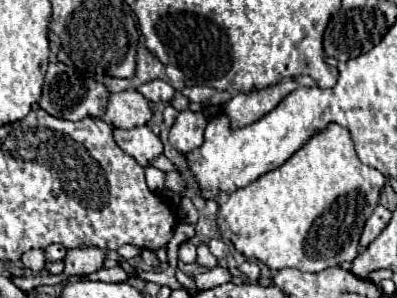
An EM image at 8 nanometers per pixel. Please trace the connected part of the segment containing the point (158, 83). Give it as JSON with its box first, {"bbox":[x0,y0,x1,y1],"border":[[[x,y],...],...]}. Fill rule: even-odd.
{"bbox":[138,79,174,103],"border":[[[162,79],[148,81],[148,83],[140,85],[138,91],[152,103],[168,103],[174,97],[174,87],[168,85],[166,81],[162,81]]]}

